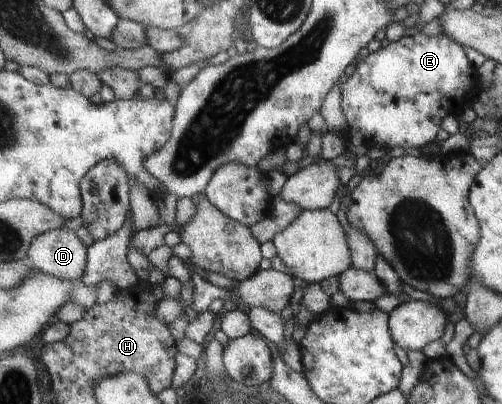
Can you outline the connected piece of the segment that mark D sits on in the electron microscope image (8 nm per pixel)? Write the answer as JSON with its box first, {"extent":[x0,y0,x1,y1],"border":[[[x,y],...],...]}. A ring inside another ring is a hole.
{"extent":[29,228,87,281],"border":[[[58,228],[34,239],[29,258],[37,268],[66,281],[83,279],[86,273],[87,247],[74,230]]]}

